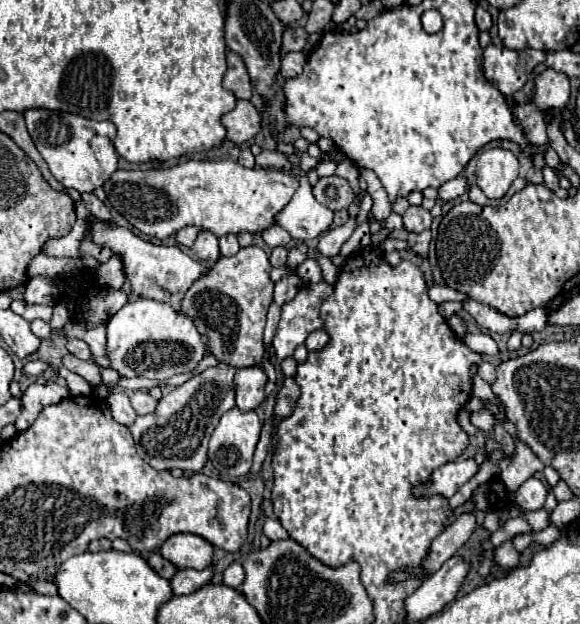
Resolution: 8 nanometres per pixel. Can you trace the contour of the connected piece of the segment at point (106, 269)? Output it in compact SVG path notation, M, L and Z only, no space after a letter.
M111 257L109 261L101 263L99 267L99 285L105 289L121 289L121 285L125 283L125 273L121 269L121 261L119 257Z

